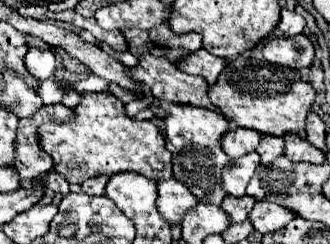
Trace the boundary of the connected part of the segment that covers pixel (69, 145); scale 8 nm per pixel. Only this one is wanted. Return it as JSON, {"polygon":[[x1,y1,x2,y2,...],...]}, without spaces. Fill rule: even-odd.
{"polygon":[[80,92,80,104,74,108,72,120,68,122,44,122,38,130,38,142,44,152,48,152,54,160,54,170,66,178,68,184,82,184,88,178,100,174,116,174,116,172,138,172,150,180,170,178,172,176,172,160,166,150,164,136,160,134,154,122,142,120,136,122,124,114,124,104,112,94,100,92]]}

